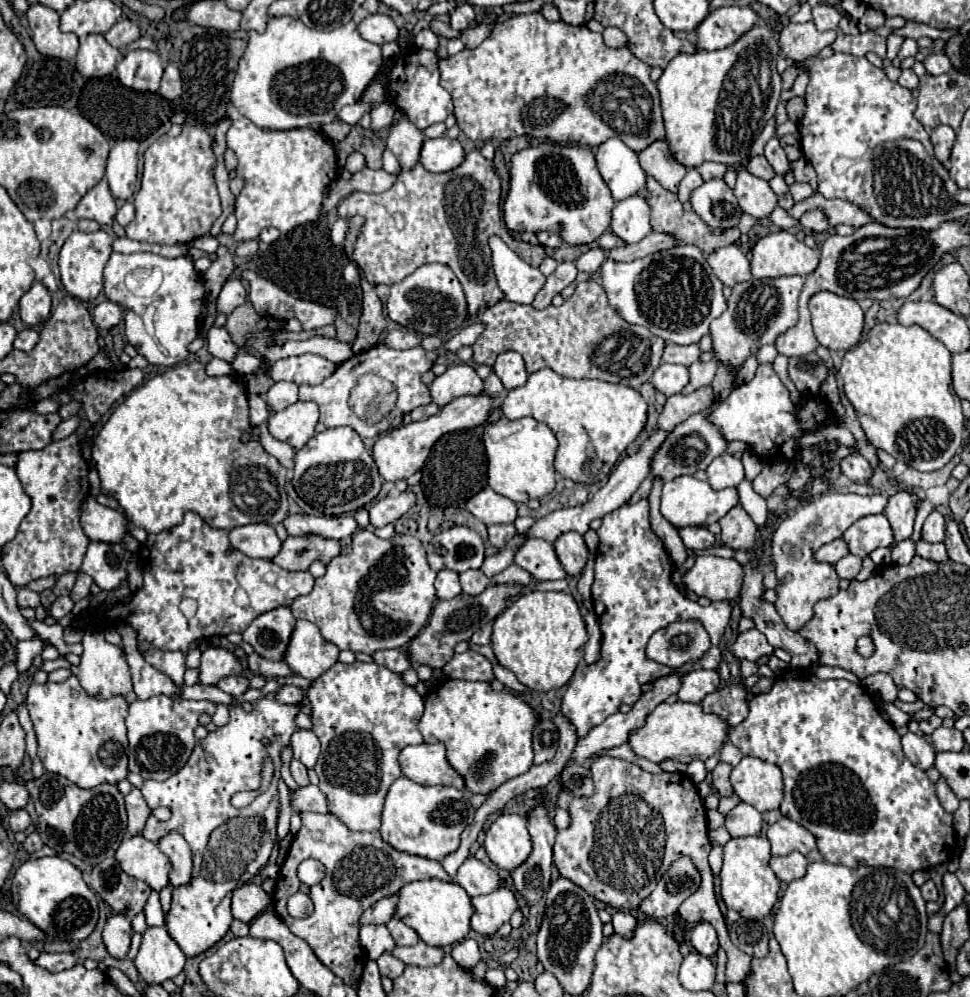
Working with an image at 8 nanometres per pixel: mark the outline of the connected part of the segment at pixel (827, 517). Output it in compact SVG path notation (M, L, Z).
M823 492L813 496L797 510L787 514L781 524L775 528L771 538L771 562L777 576L777 602L775 608L783 618L785 626L793 632L799 632L815 614L813 606L819 600L831 598L839 592L839 576L833 564L817 562L815 552L835 538L841 538L843 532L863 516L879 514L887 506L887 500L881 494L859 496L851 492Z

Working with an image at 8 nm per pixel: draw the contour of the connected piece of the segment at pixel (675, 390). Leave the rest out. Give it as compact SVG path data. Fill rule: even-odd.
M661 364L655 370L651 384L665 396L673 396L679 394L689 384L689 372L685 366L679 364Z

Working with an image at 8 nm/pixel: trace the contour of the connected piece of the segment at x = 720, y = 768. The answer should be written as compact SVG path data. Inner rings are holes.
M719 762L717 768L713 770L713 788L717 790L719 796L731 796L733 794L733 786L729 782L731 770L733 770L733 766L727 762Z

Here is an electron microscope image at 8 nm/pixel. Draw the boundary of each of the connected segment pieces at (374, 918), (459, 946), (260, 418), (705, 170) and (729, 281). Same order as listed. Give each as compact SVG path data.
M397 894L375 902L367 912L363 912L361 924L387 924L393 918L393 914L395 914L397 902L399 902Z
M466 938L464 941L457 943L452 950L452 957L458 965L467 970L473 970L477 966L477 962L481 960L479 946L471 938Z
M247 394L247 398L249 398L249 420L251 420L251 426L257 428L261 422L265 422L269 418L267 404L257 394Z
M703 162L701 166L697 166L697 170L703 176L703 180L711 180L711 178L723 178L727 166L719 162Z
M729 244L723 248L717 248L709 254L709 266L713 268L713 274L725 284L735 286L739 282L751 280L751 268L745 252L737 244Z

